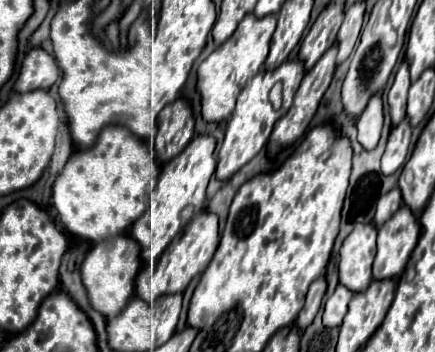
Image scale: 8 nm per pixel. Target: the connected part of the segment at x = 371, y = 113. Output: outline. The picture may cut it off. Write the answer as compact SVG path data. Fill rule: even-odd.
M380 94L370 98L368 108L356 122L356 128L358 128L358 142L366 150L374 150L382 134L382 98Z

